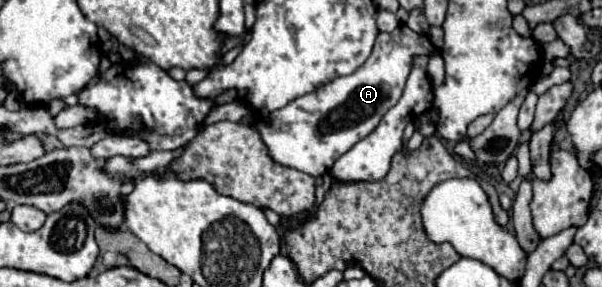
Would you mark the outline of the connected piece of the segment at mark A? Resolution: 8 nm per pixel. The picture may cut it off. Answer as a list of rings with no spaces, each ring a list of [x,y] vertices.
[[[405,25],[397,27],[395,33],[379,33],[371,57],[355,73],[335,77],[317,91],[293,99],[285,109],[277,109],[255,121],[253,127],[259,131],[275,163],[311,177],[321,177],[343,153],[367,137],[379,125],[381,117],[399,101],[413,57],[433,53],[437,51],[429,39]]]

